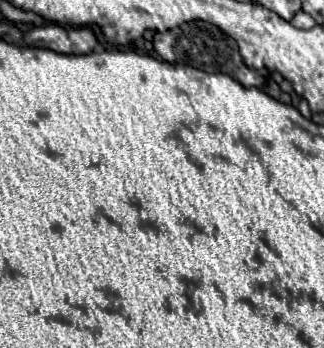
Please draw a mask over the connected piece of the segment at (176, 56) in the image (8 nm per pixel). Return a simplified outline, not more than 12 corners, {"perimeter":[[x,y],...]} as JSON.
{"perimeter":[[207,22],[155,32],[167,62],[223,72],[261,88],[267,68],[243,64],[237,42]]}

